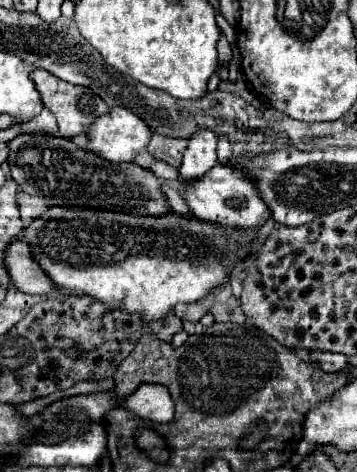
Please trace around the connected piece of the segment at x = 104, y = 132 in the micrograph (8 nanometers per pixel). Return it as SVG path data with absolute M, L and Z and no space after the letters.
M116 106L106 116L96 118L86 136L86 152L120 164L132 162L136 154L146 148L152 134L138 116L128 112L128 108Z

